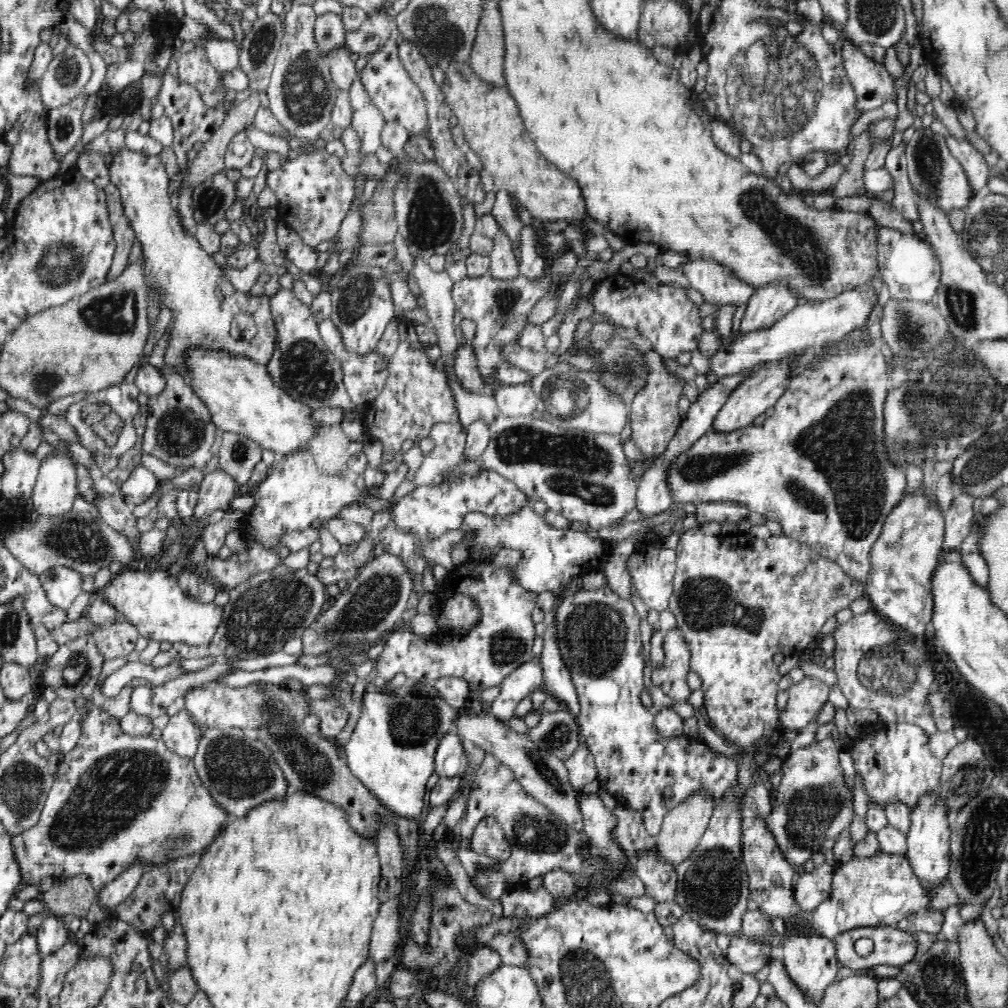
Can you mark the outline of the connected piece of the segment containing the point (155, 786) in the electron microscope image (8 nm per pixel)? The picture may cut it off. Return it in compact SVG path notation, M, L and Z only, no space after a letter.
M92 702L90 709L89 716L84 716L84 720L79 722L81 735L76 746L63 755L57 771L53 774L53 783L50 792L47 794L38 824L22 831L19 835L12 835L11 849L19 865L23 884L40 884L40 880L44 876L56 876L56 878L64 876L64 879L66 879L66 876L70 878L70 876L77 877L78 874L82 874L91 882L95 894L98 894L109 882L120 877L125 870L132 868L133 865L142 864L143 868L149 869L162 864L166 865L170 861L176 861L177 858L194 856L200 858L205 850L220 837L221 830L230 820L228 811L218 805L217 799L202 784L192 758L186 758L172 752L162 739L155 740L151 736L134 737L124 734L120 728L120 718L110 718L110 715L106 714L104 709L94 705L94 702Z

